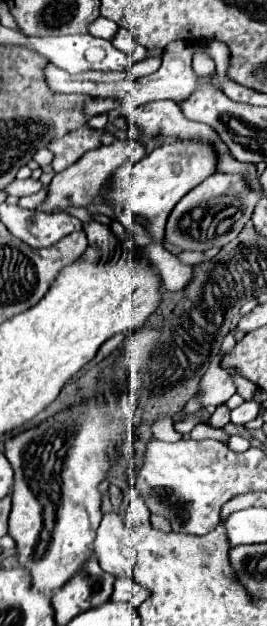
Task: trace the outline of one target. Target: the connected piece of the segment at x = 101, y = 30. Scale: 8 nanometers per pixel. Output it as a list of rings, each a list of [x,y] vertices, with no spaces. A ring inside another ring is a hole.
[[[99,16],[88,26],[88,33],[94,37],[112,40],[118,31],[118,26],[115,22]]]

